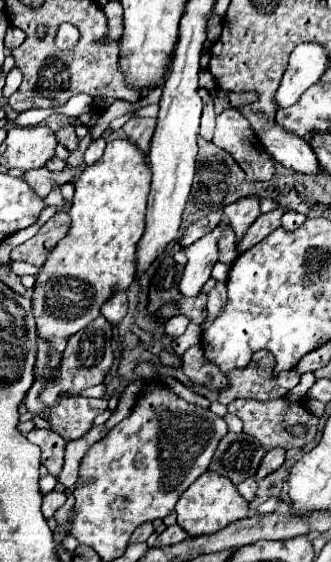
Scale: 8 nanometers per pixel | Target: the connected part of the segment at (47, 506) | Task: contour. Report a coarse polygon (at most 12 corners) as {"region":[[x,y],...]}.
{"region":[[48,493],[42,503],[46,519],[64,505],[66,493]]}

